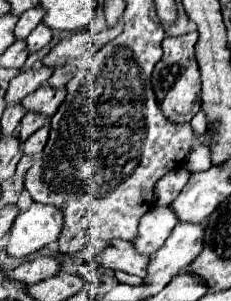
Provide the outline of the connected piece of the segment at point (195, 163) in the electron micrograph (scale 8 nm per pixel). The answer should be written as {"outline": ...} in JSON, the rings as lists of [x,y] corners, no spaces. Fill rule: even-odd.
{"outline":[[[203,147],[201,149],[193,149],[193,153],[189,153],[189,157],[185,159],[185,167],[191,173],[209,169],[211,167],[211,155],[209,155],[209,151],[205,151]]]}

